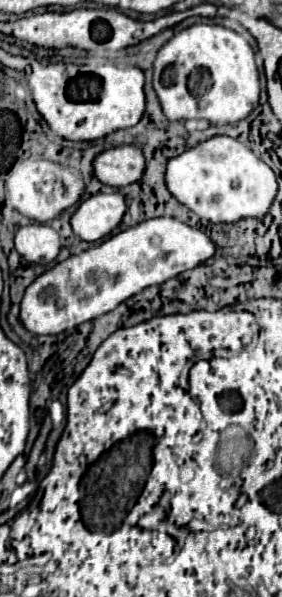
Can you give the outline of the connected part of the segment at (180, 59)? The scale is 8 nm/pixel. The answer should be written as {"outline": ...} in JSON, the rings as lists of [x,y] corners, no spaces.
{"outline":[[[196,23],[166,41],[154,61],[154,91],[170,121],[208,119],[214,125],[238,123],[260,97],[254,51],[236,31],[222,25]]]}

